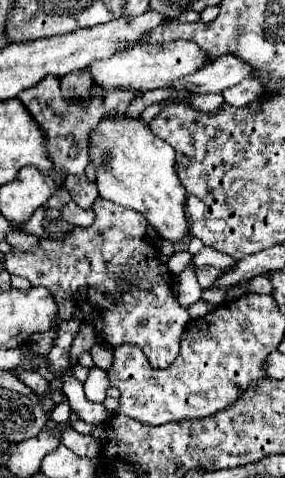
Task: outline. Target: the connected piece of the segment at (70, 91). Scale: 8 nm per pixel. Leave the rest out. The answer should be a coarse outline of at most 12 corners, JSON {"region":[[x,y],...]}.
{"region":[[86,70],[60,79],[66,99],[90,97],[92,83]]}

